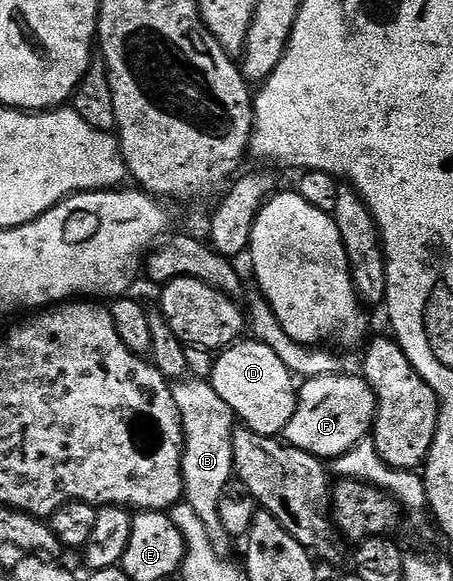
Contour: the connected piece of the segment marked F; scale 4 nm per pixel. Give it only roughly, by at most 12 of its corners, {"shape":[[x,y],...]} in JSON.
{"shape":[[359,373],[305,379],[283,441],[333,460],[373,429]]}

